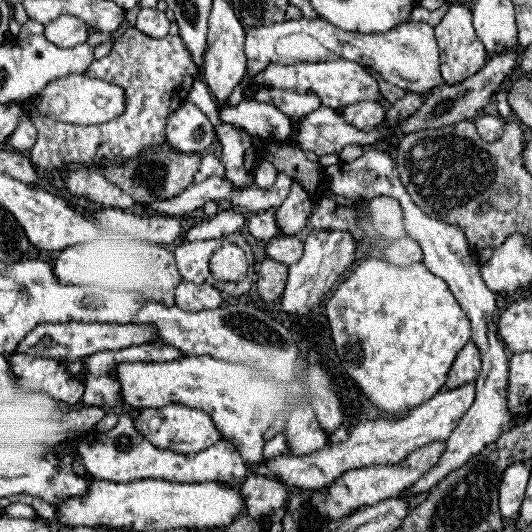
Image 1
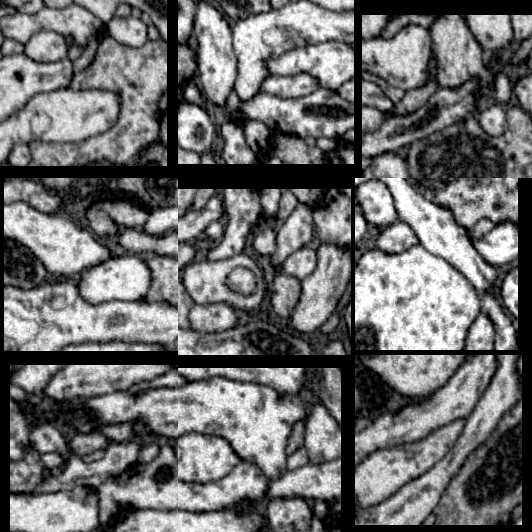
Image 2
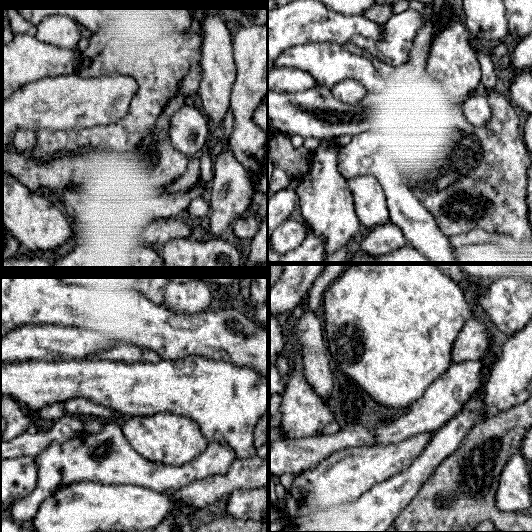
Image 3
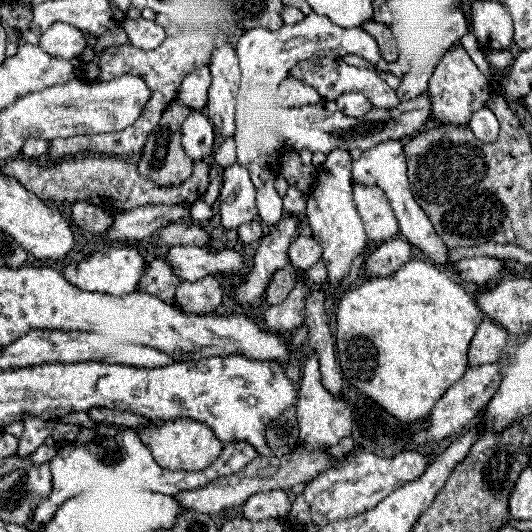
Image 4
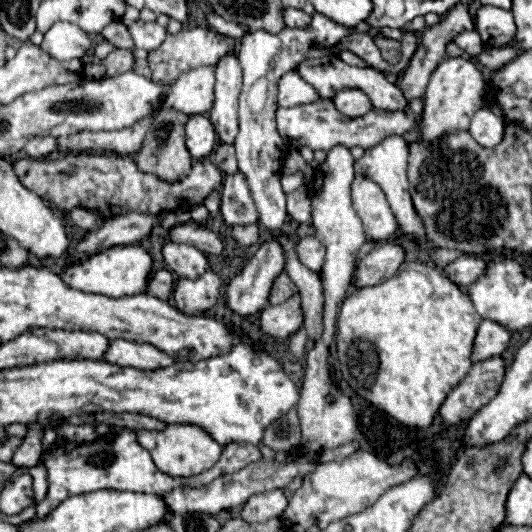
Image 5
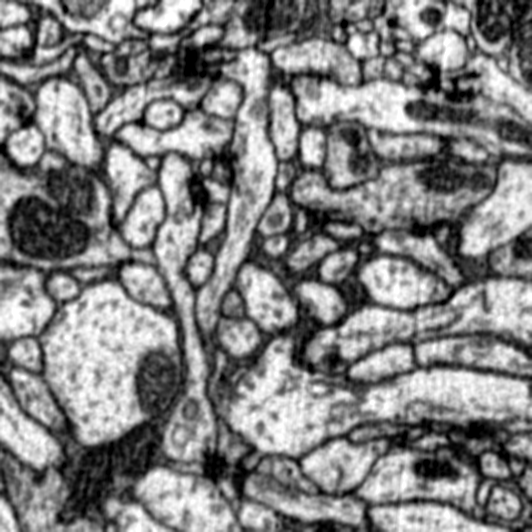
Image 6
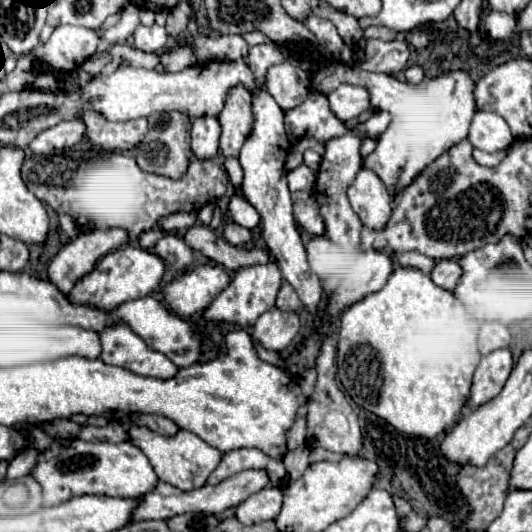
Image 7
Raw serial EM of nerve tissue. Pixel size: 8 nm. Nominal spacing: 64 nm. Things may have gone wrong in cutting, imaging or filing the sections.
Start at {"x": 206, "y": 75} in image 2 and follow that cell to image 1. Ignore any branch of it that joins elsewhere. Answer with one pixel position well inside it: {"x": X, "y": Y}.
{"x": 225, "y": 66}

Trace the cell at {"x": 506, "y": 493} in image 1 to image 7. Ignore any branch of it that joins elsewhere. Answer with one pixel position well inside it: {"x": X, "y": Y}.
{"x": 527, "y": 512}

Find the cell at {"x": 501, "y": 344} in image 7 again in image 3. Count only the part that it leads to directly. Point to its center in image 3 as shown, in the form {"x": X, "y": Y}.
{"x": 474, "y": 339}

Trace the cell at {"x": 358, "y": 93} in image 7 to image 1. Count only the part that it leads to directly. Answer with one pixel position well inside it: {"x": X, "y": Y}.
{"x": 368, "y": 116}

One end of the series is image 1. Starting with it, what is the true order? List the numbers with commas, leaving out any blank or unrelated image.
1, 2, 3, 4, 5, 6, 7

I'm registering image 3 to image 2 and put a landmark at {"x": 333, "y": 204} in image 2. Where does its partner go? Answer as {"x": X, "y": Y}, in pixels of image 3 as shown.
{"x": 320, "y": 181}

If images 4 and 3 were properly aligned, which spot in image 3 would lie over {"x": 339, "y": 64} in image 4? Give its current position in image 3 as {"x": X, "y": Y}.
{"x": 334, "y": 49}

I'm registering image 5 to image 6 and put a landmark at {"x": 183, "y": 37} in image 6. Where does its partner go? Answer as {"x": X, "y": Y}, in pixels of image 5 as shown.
{"x": 329, "y": 24}

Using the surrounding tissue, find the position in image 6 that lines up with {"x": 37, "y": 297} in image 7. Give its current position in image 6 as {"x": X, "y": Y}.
{"x": 480, "y": 304}

